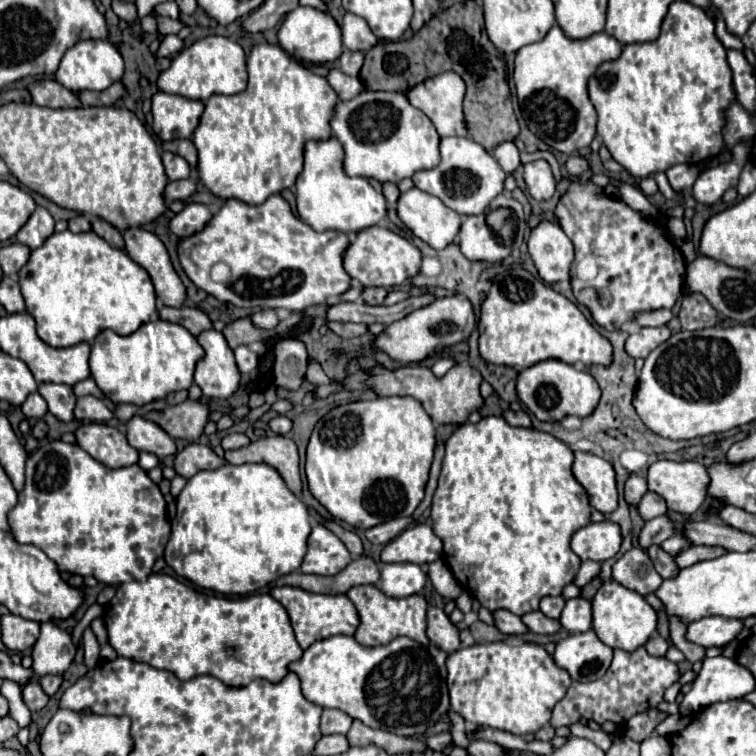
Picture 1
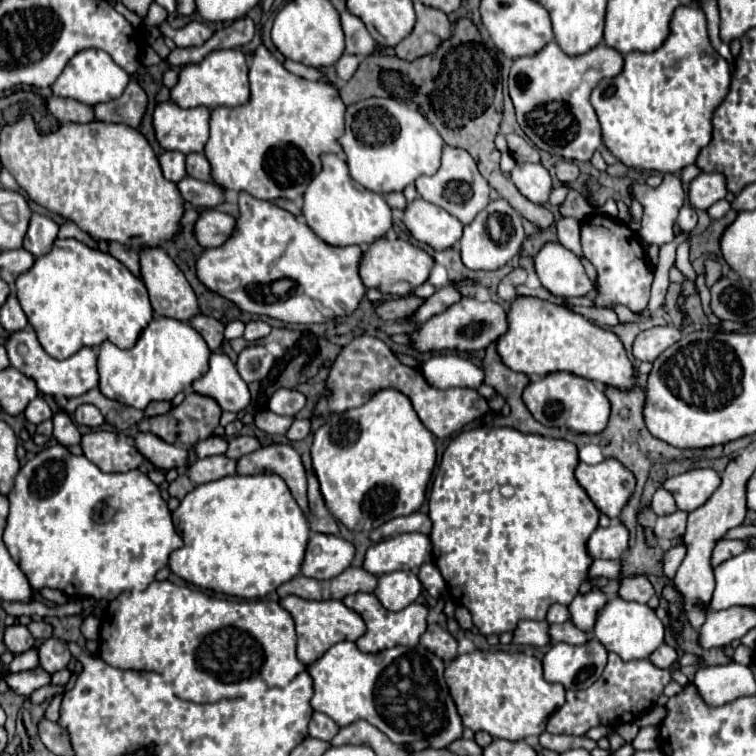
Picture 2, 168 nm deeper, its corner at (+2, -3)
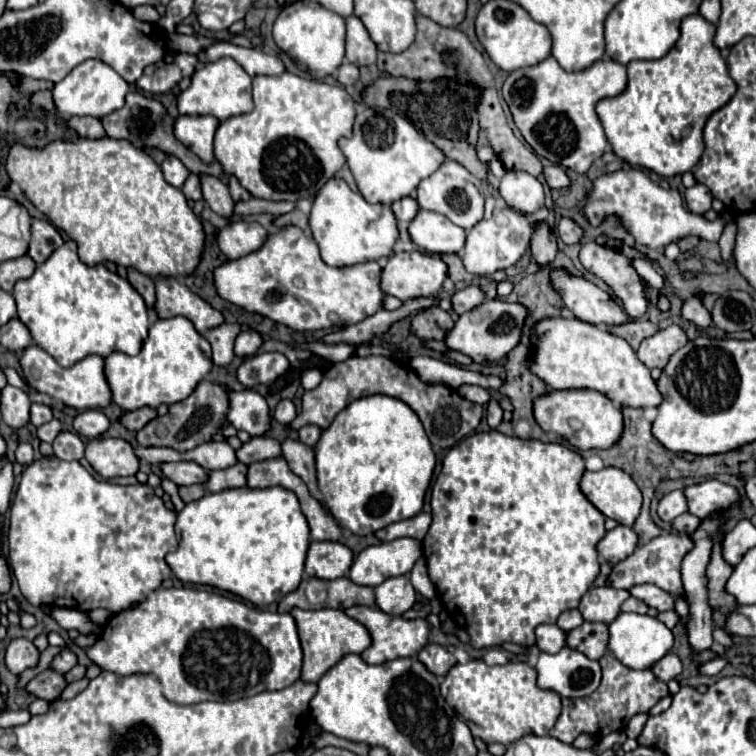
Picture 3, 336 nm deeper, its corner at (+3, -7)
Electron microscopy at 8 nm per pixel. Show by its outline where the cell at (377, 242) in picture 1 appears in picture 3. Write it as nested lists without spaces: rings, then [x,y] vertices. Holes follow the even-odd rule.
[[[393,253],[383,267],[381,289],[401,301],[435,297],[447,279],[447,265],[441,257],[425,253]]]

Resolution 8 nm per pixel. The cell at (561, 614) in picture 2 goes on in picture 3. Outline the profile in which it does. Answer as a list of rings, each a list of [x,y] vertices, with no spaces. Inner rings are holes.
[[[569,609],[569,611],[563,611],[557,619],[557,625],[563,629],[563,631],[571,631],[575,627],[579,627],[583,623],[583,615],[579,613],[579,609]]]

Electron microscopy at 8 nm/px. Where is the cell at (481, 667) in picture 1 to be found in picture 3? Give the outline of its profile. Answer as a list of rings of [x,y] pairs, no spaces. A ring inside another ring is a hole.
[[[471,659],[469,663],[457,663],[441,681],[441,695],[457,711],[457,715],[469,725],[473,737],[479,737],[483,743],[515,743],[523,735],[547,735],[555,725],[561,713],[561,697],[555,691],[545,691],[537,687],[537,673],[527,663],[507,663],[489,667],[481,659]]]

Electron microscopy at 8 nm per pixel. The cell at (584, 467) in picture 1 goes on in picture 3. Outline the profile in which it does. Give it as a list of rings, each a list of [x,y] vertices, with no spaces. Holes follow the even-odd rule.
[[[603,467],[601,471],[585,471],[581,479],[585,497],[609,519],[621,525],[633,525],[641,511],[641,491],[631,475],[617,467]]]

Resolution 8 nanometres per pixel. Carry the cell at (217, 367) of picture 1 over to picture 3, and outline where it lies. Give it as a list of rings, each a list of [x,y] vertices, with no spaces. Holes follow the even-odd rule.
[[[245,389],[229,393],[229,423],[237,431],[247,431],[251,437],[261,437],[271,429],[271,413],[263,395]]]

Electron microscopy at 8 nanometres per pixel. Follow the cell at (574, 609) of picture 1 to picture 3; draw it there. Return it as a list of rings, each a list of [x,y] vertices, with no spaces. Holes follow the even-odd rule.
[[[591,587],[579,605],[579,611],[583,613],[585,621],[603,621],[611,623],[619,613],[623,601],[629,599],[629,591],[615,589],[615,587]]]

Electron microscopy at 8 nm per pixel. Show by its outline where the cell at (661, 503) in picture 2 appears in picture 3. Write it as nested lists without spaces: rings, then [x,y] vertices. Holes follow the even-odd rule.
[[[671,491],[669,495],[665,495],[661,501],[659,501],[659,507],[657,507],[657,513],[663,521],[673,521],[675,517],[683,515],[687,511],[687,499],[683,495],[683,491]]]

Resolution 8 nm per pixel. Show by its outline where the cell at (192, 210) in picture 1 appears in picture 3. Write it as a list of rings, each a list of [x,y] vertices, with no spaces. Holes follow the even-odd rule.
[[[235,221],[219,231],[217,243],[219,243],[219,249],[229,259],[239,259],[257,251],[265,243],[267,237],[269,237],[269,231],[263,225]]]

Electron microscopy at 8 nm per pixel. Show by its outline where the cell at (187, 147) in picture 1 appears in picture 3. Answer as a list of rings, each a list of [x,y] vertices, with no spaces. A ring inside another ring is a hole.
[[[203,175],[201,177],[201,187],[203,187],[203,199],[211,207],[211,211],[215,211],[217,215],[227,217],[227,219],[231,219],[235,215],[233,213],[235,203],[233,203],[233,199],[231,199],[229,189],[227,189],[225,183],[217,181],[215,177]]]

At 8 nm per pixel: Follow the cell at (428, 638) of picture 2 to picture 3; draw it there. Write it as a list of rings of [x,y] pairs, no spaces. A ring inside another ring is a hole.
[[[425,645],[421,651],[419,651],[419,661],[437,677],[445,677],[449,673],[449,669],[457,663],[457,659],[447,651],[443,649],[441,645]]]

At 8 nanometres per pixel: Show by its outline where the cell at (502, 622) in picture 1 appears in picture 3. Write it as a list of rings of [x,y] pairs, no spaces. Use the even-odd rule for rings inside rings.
[[[539,625],[535,629],[537,633],[537,647],[545,653],[557,653],[561,647],[565,647],[565,631],[561,631],[557,625]]]

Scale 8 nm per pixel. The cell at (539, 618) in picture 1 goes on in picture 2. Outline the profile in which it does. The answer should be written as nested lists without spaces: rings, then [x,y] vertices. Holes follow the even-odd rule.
[[[570,621],[558,625],[558,623],[552,623],[548,627],[548,635],[550,635],[550,641],[552,643],[558,643],[558,641],[564,641],[564,643],[570,643],[570,645],[580,645],[580,643],[586,643],[588,637],[584,631],[576,629]]]

